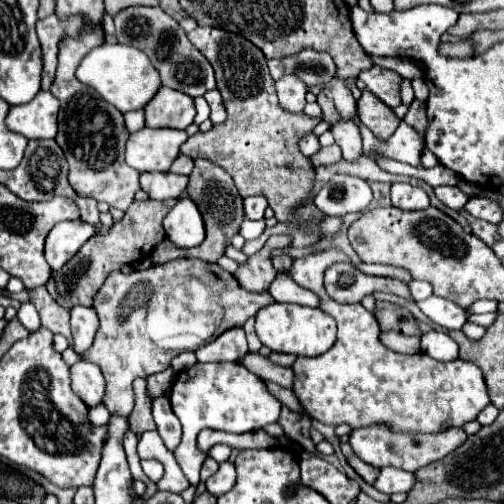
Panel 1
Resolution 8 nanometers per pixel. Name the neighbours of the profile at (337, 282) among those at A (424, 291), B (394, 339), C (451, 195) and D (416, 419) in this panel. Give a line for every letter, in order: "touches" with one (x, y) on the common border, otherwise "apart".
A: touches (410, 292)
B: apart
C: apart
D: touches (325, 289)

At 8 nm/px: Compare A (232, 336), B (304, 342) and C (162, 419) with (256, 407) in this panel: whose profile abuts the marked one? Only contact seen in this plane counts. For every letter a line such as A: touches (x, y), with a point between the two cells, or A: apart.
A: touches (218, 361)
B: apart
C: touches (177, 418)

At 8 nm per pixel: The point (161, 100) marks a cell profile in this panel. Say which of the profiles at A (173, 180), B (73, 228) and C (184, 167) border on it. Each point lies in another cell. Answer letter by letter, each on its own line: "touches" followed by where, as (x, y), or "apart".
A: apart
B: apart
C: apart

